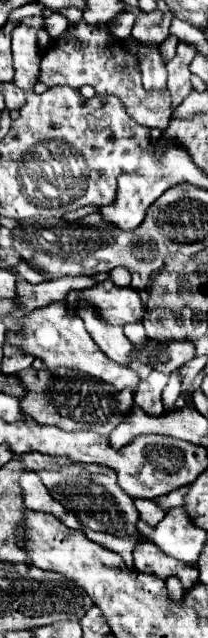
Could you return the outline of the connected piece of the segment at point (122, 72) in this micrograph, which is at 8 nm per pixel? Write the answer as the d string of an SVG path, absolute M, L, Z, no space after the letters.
M83 19L72 25L72 29L65 31L55 43L65 43L63 47L53 45L41 63L41 77L47 87L53 85L69 85L69 87L83 87L91 85L99 95L115 95L127 107L127 113L147 127L165 129L171 121L171 95L169 91L149 93L143 91L141 73L137 67L137 57L123 49L123 43L107 33L103 25L88 24Z

